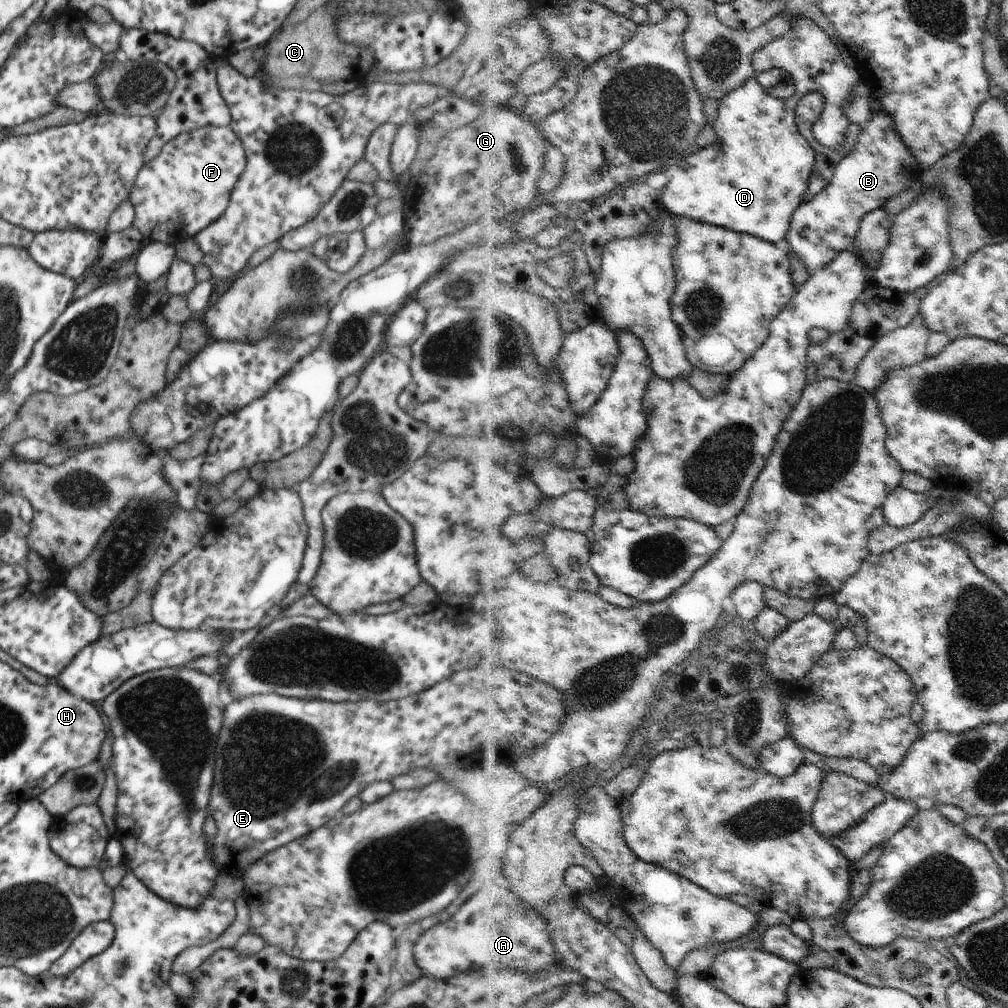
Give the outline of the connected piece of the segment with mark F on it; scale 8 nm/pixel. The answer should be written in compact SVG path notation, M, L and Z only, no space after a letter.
M204 126L178 134L176 138L160 148L155 158L144 163L132 186L129 202L135 211L133 227L137 228L147 243L160 242L175 245L186 238L194 237L223 217L236 182L240 179L240 174L243 174L245 166L246 156L242 142L230 126Z

